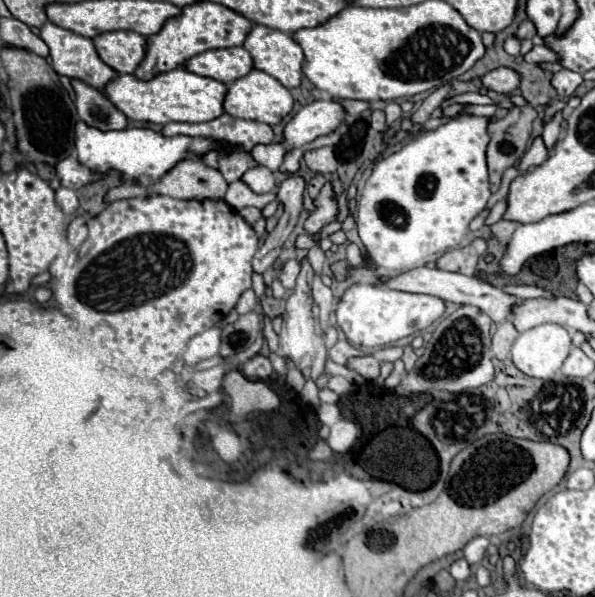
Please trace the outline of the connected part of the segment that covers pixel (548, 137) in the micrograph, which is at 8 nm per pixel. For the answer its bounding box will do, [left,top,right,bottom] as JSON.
[542,111,564,151]

